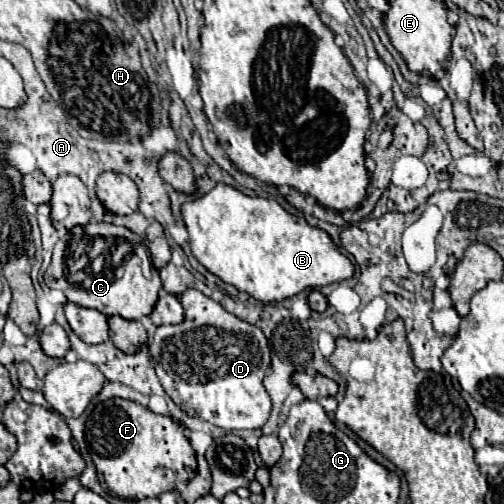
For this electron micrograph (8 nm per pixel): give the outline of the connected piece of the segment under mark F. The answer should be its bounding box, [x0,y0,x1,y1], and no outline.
[86,398,196,500]

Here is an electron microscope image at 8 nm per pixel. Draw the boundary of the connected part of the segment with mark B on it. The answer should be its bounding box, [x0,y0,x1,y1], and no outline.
[182,184,354,302]

